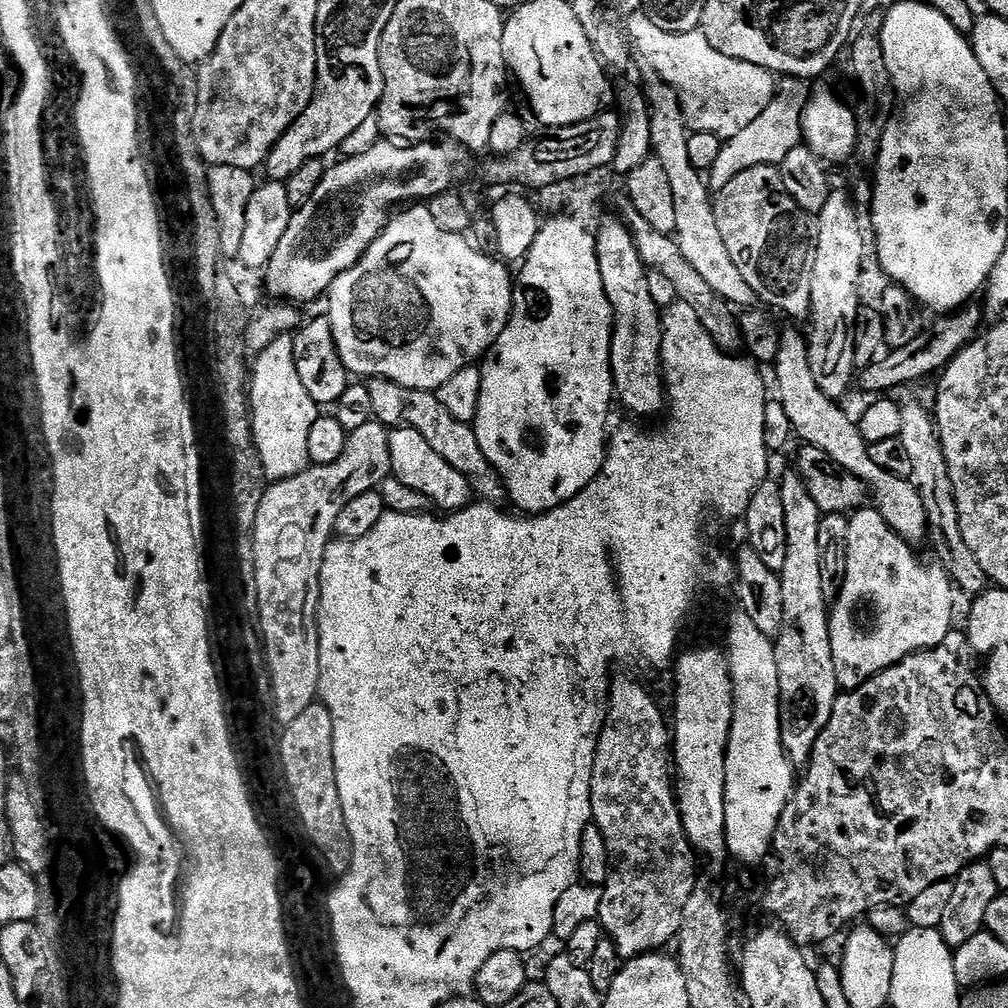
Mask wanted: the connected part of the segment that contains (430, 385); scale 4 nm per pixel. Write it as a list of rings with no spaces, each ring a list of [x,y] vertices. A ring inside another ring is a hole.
[[[408,206],[400,211],[397,211],[389,219],[386,227],[380,232],[380,237],[369,246],[364,257],[350,270],[342,273],[329,286],[326,293],[326,301],[328,300],[326,315],[332,327],[336,349],[346,366],[346,370],[353,377],[379,378],[394,382],[403,388],[417,388],[418,390],[430,392],[440,388],[442,382],[446,382],[446,378],[451,378],[453,374],[458,374],[458,370],[475,365],[477,361],[492,351],[492,347],[496,345],[496,340],[503,334],[504,328],[508,324],[508,319],[512,316],[514,276],[513,273],[508,273],[509,265],[503,259],[478,254],[478,250],[470,250],[470,245],[466,243],[466,238],[462,234],[450,234],[449,232],[438,230],[438,226],[435,224],[433,216],[430,215],[430,210],[427,206]]]

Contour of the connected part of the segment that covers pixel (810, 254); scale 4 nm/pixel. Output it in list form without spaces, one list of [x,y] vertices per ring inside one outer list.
[[[763,164],[738,174],[738,178],[718,189],[714,203],[722,242],[726,242],[726,250],[730,250],[730,258],[734,258],[742,278],[750,282],[757,301],[796,320],[803,316],[805,319],[812,310],[810,290],[814,286],[818,250],[816,226],[813,213],[802,210],[786,194],[779,167]]]

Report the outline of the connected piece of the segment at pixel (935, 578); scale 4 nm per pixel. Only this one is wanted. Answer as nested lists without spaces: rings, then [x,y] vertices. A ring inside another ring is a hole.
[[[865,506],[850,516],[850,542],[846,574],[840,594],[830,608],[828,629],[830,650],[834,658],[834,674],[842,690],[862,686],[871,676],[884,672],[890,666],[902,662],[916,652],[937,648],[949,632],[953,631],[954,585],[939,563],[923,564],[916,557],[917,549],[901,538],[882,518],[875,507]]]

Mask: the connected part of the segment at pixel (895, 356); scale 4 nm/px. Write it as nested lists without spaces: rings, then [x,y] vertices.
[[[965,306],[949,315],[947,318],[940,318],[936,325],[929,327],[925,335],[914,338],[914,342],[910,342],[910,346],[902,346],[892,350],[889,357],[884,362],[877,365],[870,366],[869,369],[861,371],[858,376],[858,384],[861,384],[868,392],[884,392],[880,394],[888,394],[891,388],[900,388],[903,384],[912,384],[915,380],[924,380],[927,376],[943,373],[947,368],[948,363],[960,353],[960,351],[973,340],[977,339],[978,333],[981,331],[980,320],[982,321],[982,312],[979,307],[972,308],[973,306]]]

